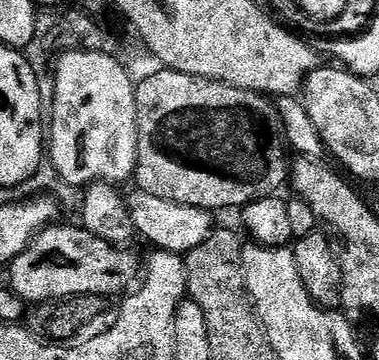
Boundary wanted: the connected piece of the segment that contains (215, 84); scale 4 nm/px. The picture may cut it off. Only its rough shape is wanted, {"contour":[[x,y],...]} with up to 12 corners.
{"contour":[[162,67],[136,187],[196,208],[280,193],[276,103]]}

